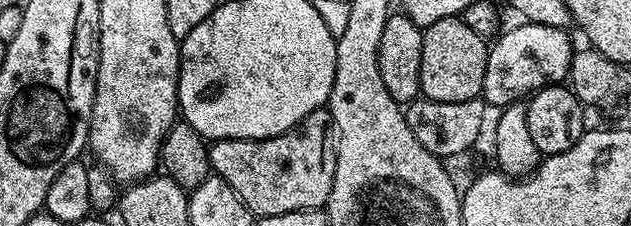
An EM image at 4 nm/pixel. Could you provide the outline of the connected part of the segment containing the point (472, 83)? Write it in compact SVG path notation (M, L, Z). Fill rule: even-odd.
M458 16L442 18L442 22L434 22L423 29L422 66L420 67L420 96L434 102L466 102L477 99L483 90L483 78L486 73L489 45L485 37L474 34L464 19Z

